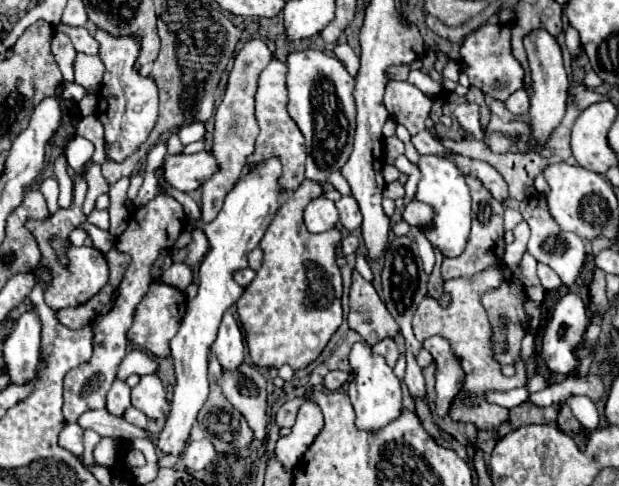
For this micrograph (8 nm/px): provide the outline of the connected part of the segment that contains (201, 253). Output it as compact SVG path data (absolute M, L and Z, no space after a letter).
M194 228L192 242L182 250L174 250L172 258L174 262L186 262L190 266L198 266L206 256L206 252L208 252L208 238L204 236L204 232L200 232L200 228Z

